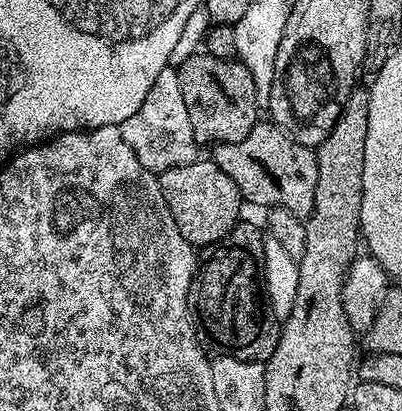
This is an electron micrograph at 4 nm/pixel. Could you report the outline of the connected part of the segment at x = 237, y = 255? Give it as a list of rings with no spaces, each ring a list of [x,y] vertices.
[[[241,221],[234,229],[230,229],[230,233],[226,233],[226,237],[203,248],[199,256],[196,276],[192,279],[190,311],[194,316],[196,338],[200,346],[213,356],[229,355],[235,359],[264,363],[278,345],[281,324],[272,312],[272,302],[268,300],[264,284],[264,236],[261,228],[259,231],[254,224]]]

